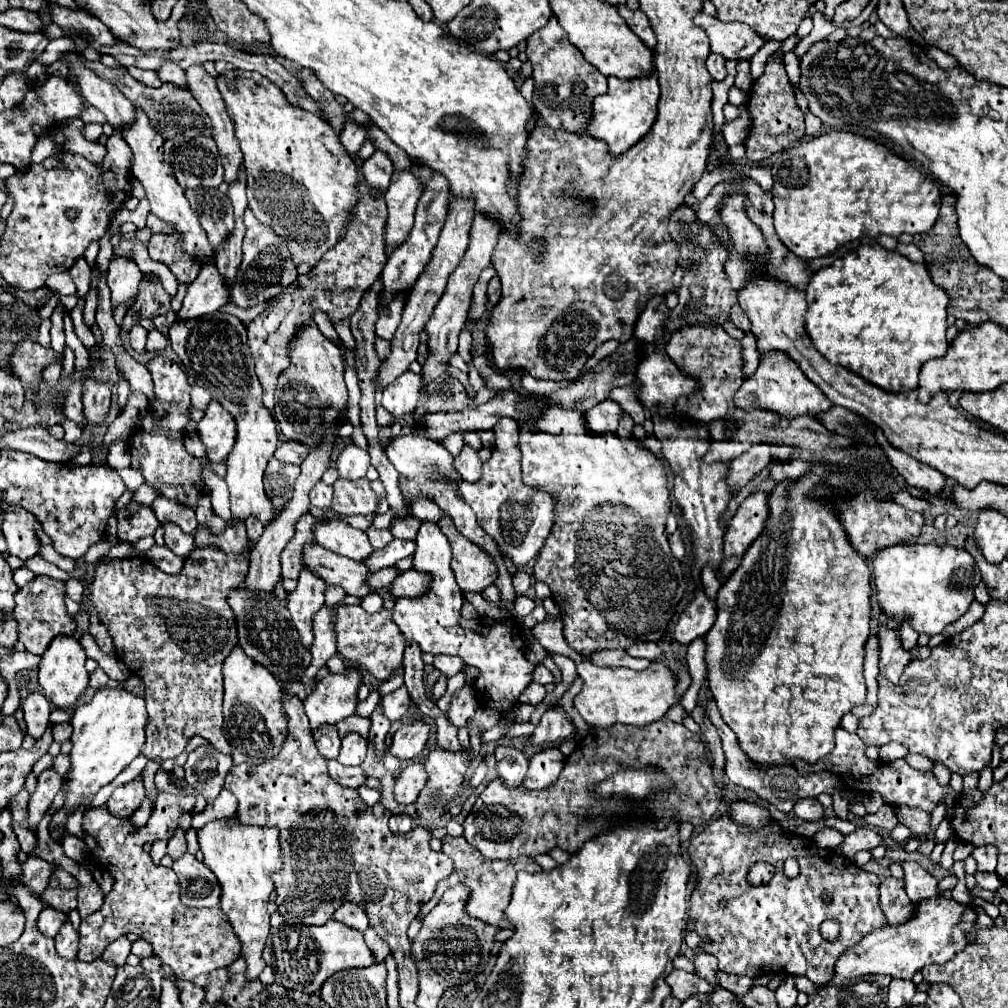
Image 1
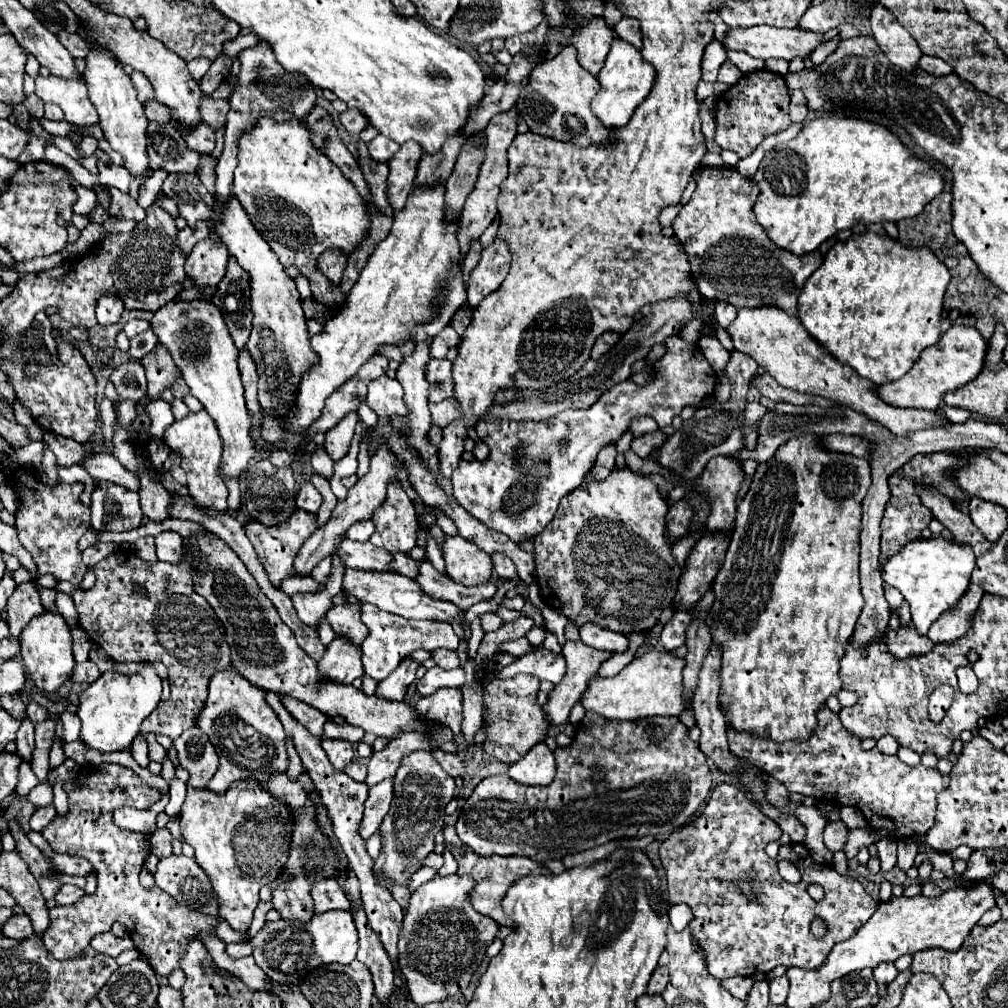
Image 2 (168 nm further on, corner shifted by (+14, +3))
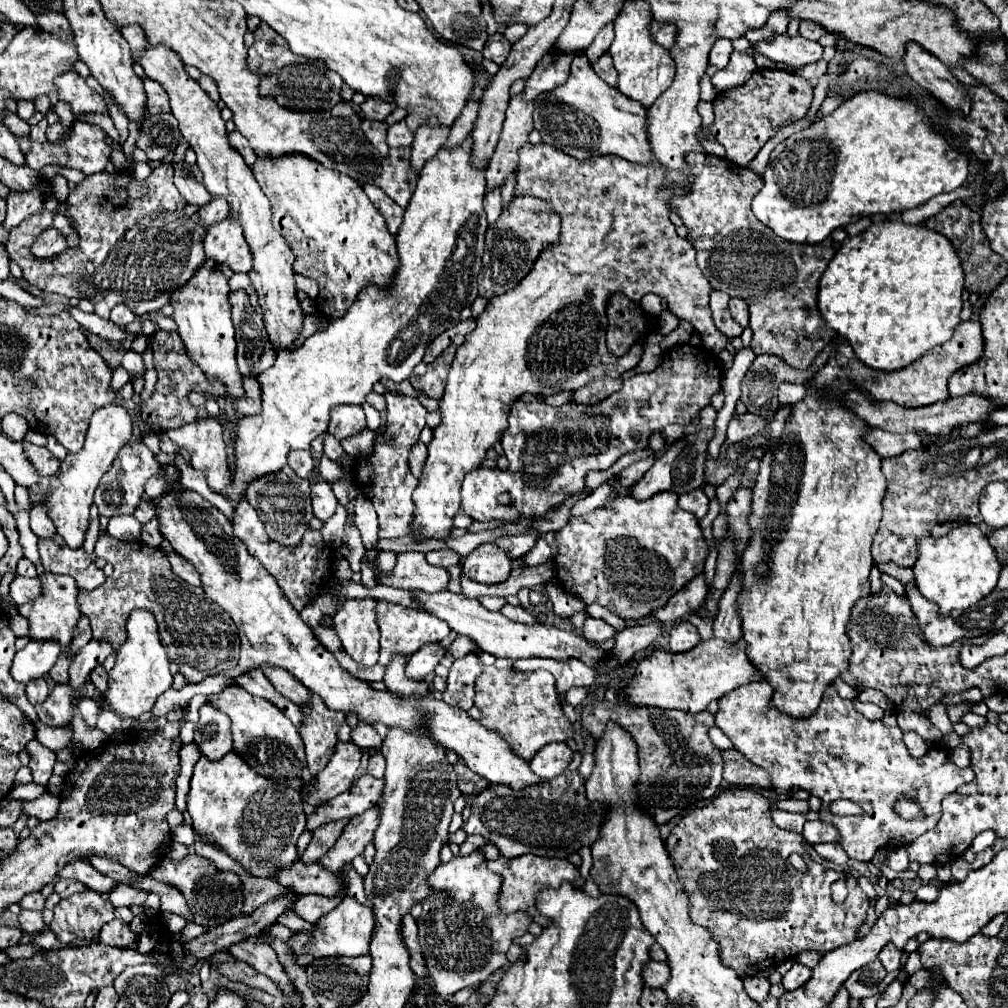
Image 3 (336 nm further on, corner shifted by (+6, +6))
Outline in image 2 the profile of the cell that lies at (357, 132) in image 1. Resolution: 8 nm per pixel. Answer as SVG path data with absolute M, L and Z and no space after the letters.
M346 109L344 113L340 113L340 123L350 135L358 135L368 125L366 117L360 111L354 111L354 109Z

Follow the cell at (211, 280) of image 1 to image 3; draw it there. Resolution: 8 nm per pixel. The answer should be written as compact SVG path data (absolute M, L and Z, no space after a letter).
M224 218L208 228L204 250L206 258L230 266L234 272L252 270L252 250L244 238L242 226L234 218Z

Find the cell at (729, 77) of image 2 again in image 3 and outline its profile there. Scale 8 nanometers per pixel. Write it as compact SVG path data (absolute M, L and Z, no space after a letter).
M734 52L730 58L730 64L712 76L712 84L716 90L736 88L738 84L744 84L754 70L756 70L756 64L750 54Z

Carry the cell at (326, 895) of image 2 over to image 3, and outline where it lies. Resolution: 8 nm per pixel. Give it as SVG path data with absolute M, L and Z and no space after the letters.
M294 860L290 868L282 868L274 874L274 880L284 888L290 888L298 894L322 894L334 896L340 888L340 880L330 876L330 872L322 872L318 864L302 864Z

